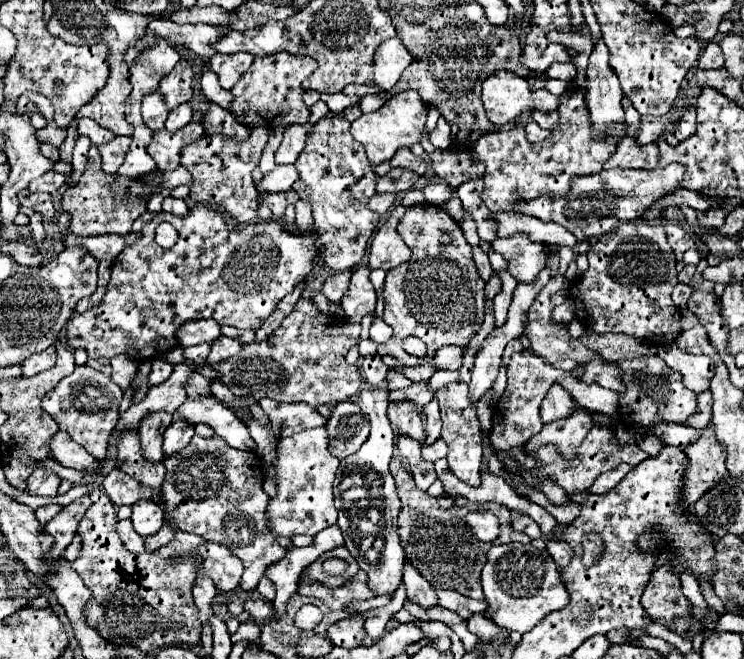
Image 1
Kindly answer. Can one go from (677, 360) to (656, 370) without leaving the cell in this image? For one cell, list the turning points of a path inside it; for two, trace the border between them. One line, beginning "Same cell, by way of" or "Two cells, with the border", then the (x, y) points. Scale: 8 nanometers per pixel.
Two cells, with the border (656, 355), (659, 355), (665, 361), (669, 369), (680, 373), (683, 385), (690, 389), (690, 392), (695, 392), (698, 396)

